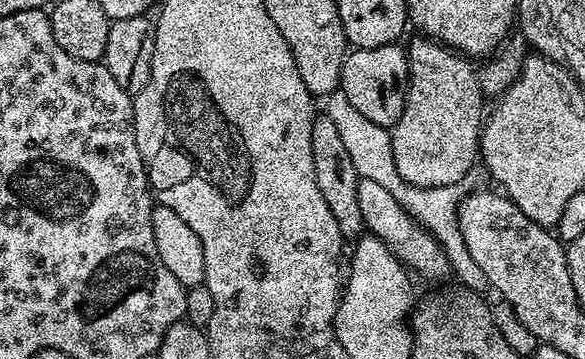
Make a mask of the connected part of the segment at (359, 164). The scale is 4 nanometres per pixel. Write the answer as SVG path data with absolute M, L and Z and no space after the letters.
M337 89L325 99L325 112L329 120L337 127L337 133L341 135L341 141L349 151L349 160L353 160L353 168L357 168L360 178L374 180L376 184L382 184L401 204L413 221L419 223L447 254L451 262L452 271L457 275L463 274L471 266L471 257L465 248L465 240L459 231L459 203L468 194L486 187L489 182L489 175L482 165L476 164L471 171L460 180L456 186L421 188L414 187L408 181L401 178L401 173L394 167L393 152L391 151L391 131L381 124L373 124L373 120L365 120L353 104L349 104L349 96L345 96L343 90Z

